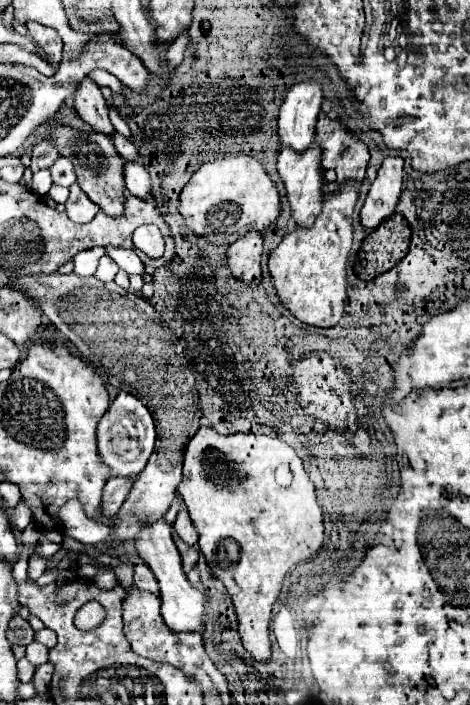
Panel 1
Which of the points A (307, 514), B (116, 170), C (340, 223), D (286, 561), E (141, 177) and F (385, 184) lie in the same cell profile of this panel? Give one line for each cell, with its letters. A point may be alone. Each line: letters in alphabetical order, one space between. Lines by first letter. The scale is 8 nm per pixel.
A D
B
C
E
F

